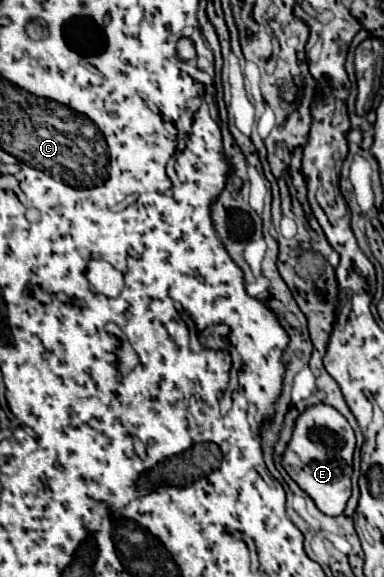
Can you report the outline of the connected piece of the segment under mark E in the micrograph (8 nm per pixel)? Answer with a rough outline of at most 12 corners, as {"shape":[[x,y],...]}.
{"shape":[[333,406],[297,418],[283,456],[323,514],[345,512],[355,434]]}

